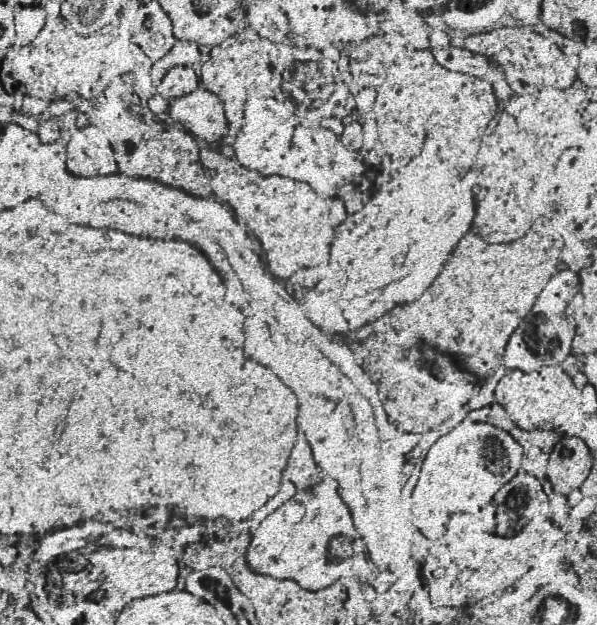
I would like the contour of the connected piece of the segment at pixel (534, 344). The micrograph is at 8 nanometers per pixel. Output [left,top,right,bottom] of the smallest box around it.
[504,270,580,372]

